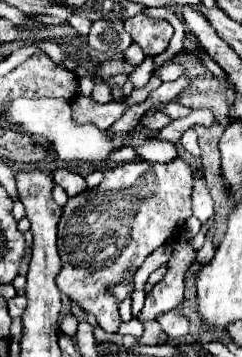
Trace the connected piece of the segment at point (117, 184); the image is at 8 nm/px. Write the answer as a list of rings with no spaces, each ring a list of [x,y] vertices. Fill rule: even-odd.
[[[181,158],[157,164],[147,160],[127,162],[107,170],[103,182],[97,188],[87,188],[83,194],[77,194],[63,206],[57,226],[57,248],[63,268],[57,274],[57,286],[87,314],[93,314],[105,332],[117,332],[121,326],[117,302],[111,298],[111,294],[107,294],[107,286],[113,286],[119,278],[123,278],[127,268],[139,268],[155,248],[165,244],[185,224],[185,220],[191,216],[191,190],[193,174],[189,164],[185,164]]]

